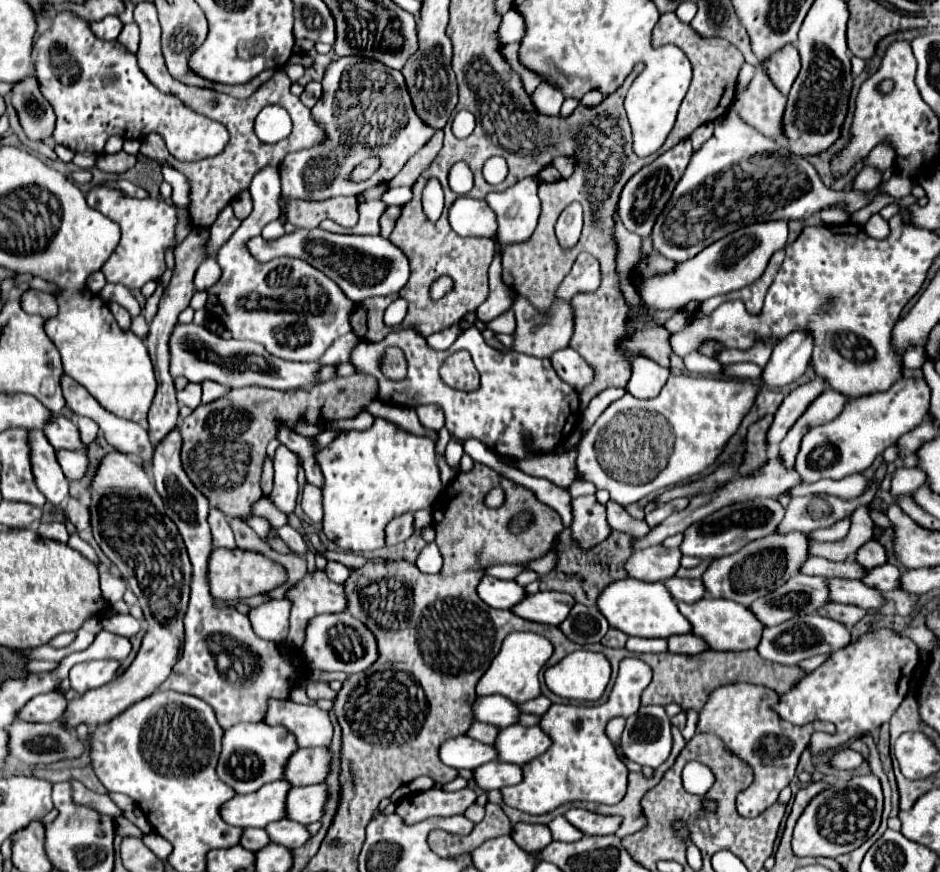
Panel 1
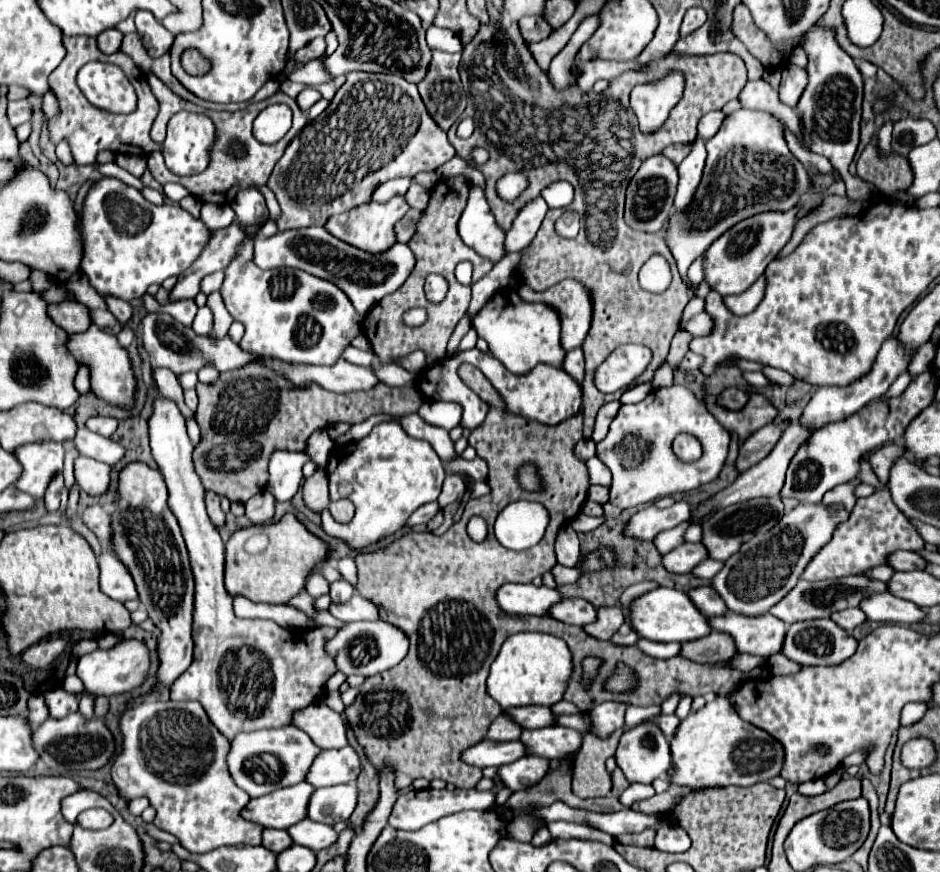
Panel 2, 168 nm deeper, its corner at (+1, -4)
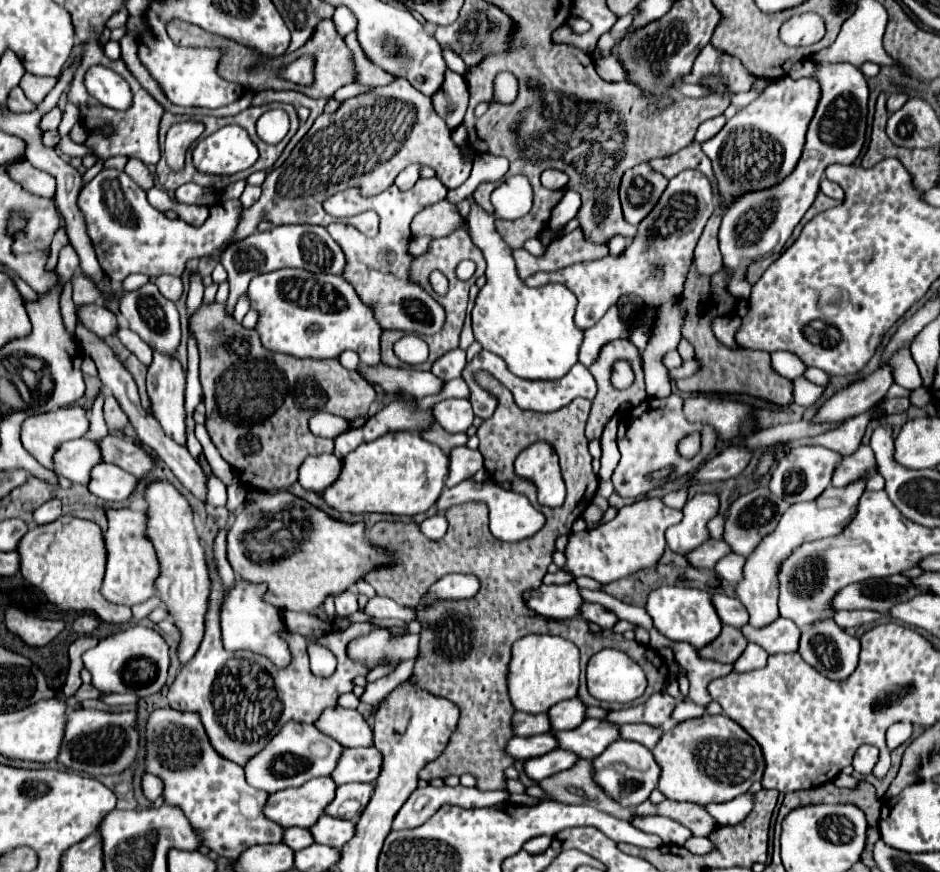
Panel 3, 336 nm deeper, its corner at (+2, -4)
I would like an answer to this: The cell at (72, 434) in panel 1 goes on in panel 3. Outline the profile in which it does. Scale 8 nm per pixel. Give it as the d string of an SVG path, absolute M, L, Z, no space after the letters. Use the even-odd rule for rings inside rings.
M106 436L100 440L100 446L106 462L118 464L134 476L150 476L156 470L156 462L128 438Z

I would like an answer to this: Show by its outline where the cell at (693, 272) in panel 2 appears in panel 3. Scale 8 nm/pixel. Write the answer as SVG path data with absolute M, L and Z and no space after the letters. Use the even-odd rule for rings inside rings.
M684 170L668 182L662 198L658 200L658 206L654 206L654 210L650 210L650 214L636 226L638 232L620 256L608 254L606 258L578 262L558 272L538 272L524 282L528 286L542 286L550 282L568 286L578 298L574 320L582 330L594 326L602 314L606 314L606 310L624 294L636 294L644 300L644 304L658 308L664 302L678 300L696 242L708 218L712 216L714 206L716 202L712 198L708 178L698 170Z

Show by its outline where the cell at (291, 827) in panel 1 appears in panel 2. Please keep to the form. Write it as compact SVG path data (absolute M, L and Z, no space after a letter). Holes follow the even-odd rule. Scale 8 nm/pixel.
M305 818L303 822L297 822L295 826L289 826L287 834L291 834L293 844L307 846L309 850L315 850L315 852L327 848L337 840L337 832L331 826L313 822L309 818Z

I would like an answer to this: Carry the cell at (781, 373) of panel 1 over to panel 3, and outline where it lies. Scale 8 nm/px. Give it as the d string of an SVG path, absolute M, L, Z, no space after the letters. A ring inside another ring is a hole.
M670 394L670 396L668 396L668 398L662 398L662 400L660 400L660 398L648 398L648 400L644 400L644 402L642 402L642 404L638 404L638 406L634 406L634 408L632 408L632 410L630 410L630 412L628 412L628 418L622 418L622 420L620 420L620 424L618 424L618 450L620 450L620 454L622 454L622 458L620 458L620 464L618 464L618 468L616 468L616 470L614 470L614 476L612 476L612 484L614 484L614 488L616 488L616 492L618 492L618 494L620 494L620 496L624 496L624 498L636 498L636 496L640 496L640 494L642 494L642 492L646 492L646 490L652 490L652 488L656 488L656 486L660 486L660 484L664 484L664 482L666 482L666 480L670 480L670 478L682 478L682 476L686 476L686 474L690 474L690 472L694 472L694 470L696 470L696 468L698 468L698 466L700 466L700 464L702 464L702 460L706 460L706 458L708 458L708 456L710 456L710 452L712 452L712 450L714 450L714 448L716 448L716 436L714 436L714 432L712 432L712 430L710 430L710 428L704 428L704 430L702 430L702 450L700 450L700 452L698 452L698 454L696 454L696 456L694 456L694 458L682 458L682 456L680 456L680 452L678 452L678 442L680 442L680 440L682 440L682 438L684 438L684 436L688 436L688 434L692 434L692 432L694 432L694 430L702 430L702 426L700 426L700 424L696 424L696 426L694 426L694 424L690 424L690 422L688 422L688 420L686 420L686 416L684 416L684 412L682 412L682 398L680 398L680 396L678 396L678 394ZM666 466L676 466L676 470L674 470L674 474L670 474L670 476L668 476L668 478L666 478L666 480L648 480L648 474L650 474L650 472L654 472L654 470L660 470L660 468L666 468Z

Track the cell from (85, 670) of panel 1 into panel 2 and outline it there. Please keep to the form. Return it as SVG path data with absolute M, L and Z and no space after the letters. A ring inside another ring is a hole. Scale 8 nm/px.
M123 640L111 650L95 650L91 654L81 656L77 662L77 676L81 678L87 692L99 696L113 696L137 688L145 680L147 668L149 656L145 644L139 640Z

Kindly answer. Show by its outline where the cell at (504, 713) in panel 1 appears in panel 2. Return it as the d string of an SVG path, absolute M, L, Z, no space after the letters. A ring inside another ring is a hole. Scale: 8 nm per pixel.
M517 706L515 710L505 710L505 714L511 714L523 728L545 728L551 726L555 718L547 706Z

